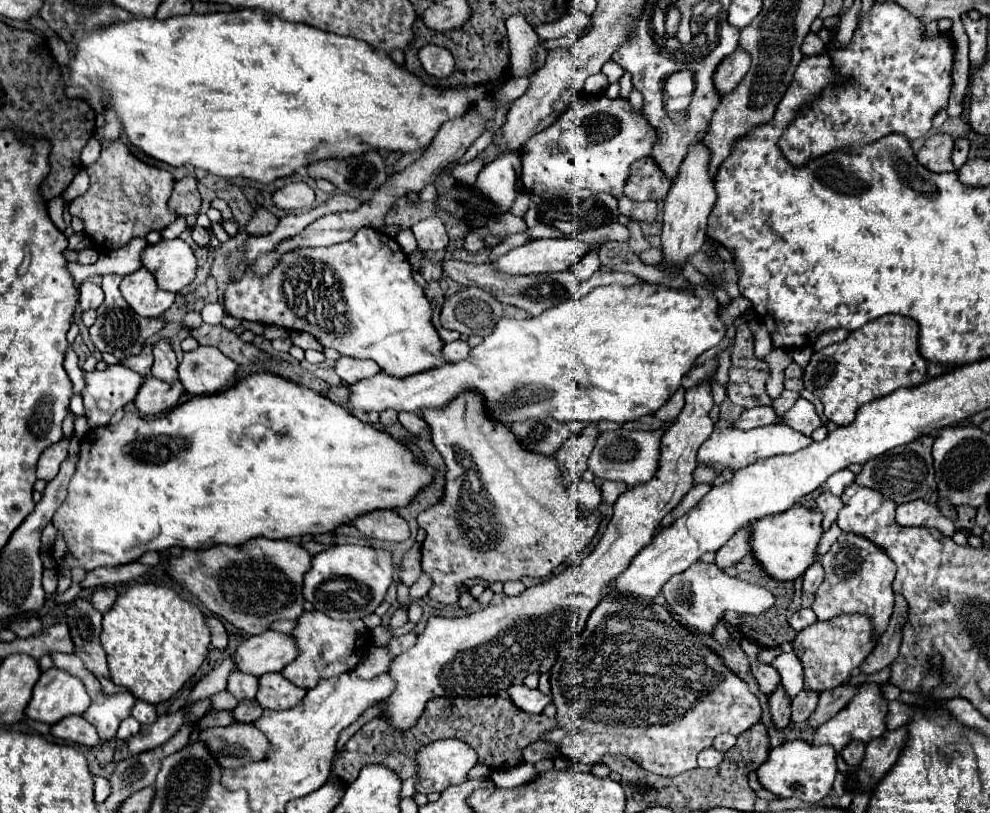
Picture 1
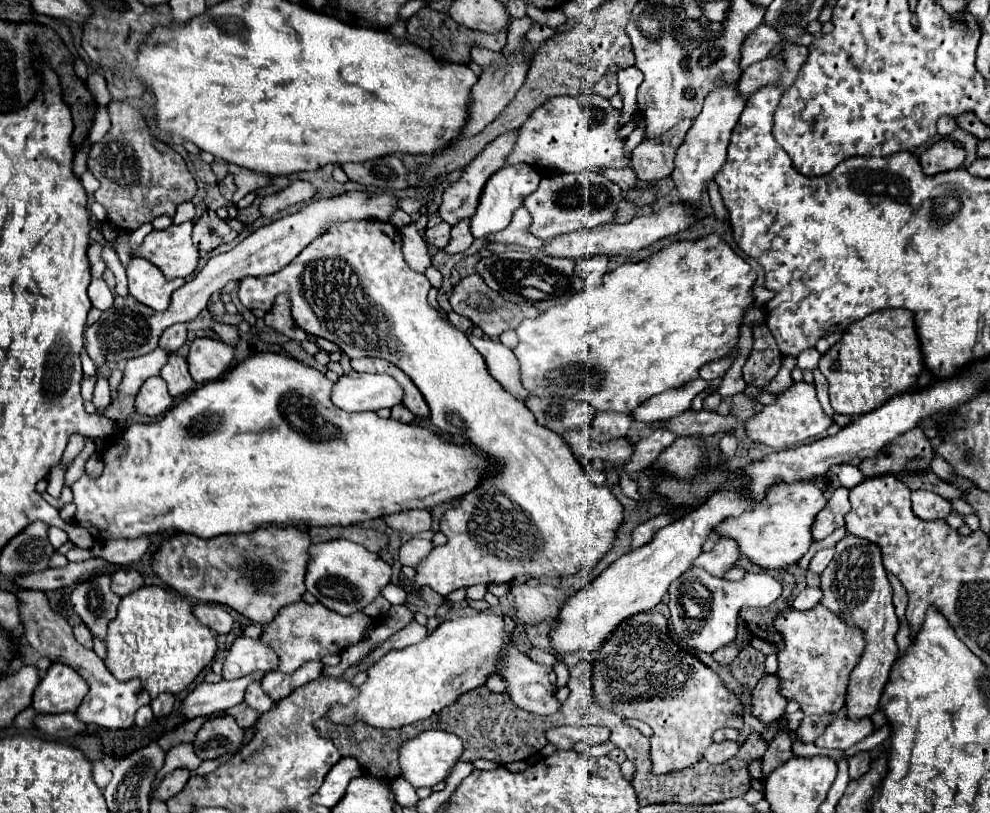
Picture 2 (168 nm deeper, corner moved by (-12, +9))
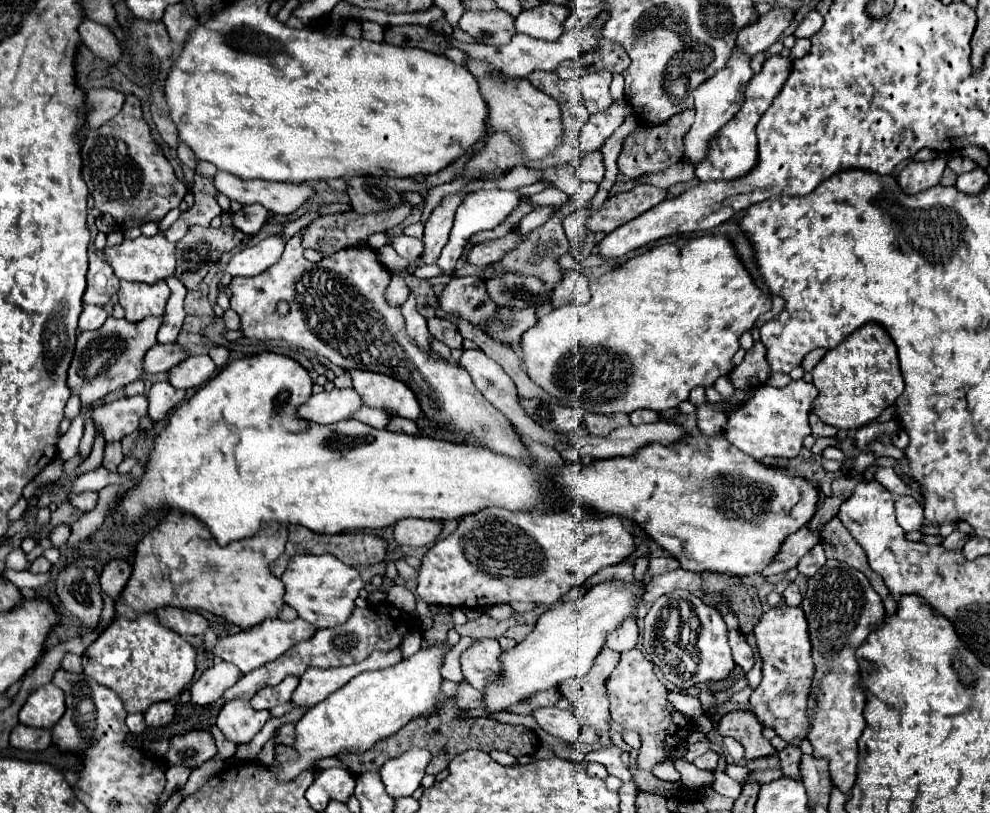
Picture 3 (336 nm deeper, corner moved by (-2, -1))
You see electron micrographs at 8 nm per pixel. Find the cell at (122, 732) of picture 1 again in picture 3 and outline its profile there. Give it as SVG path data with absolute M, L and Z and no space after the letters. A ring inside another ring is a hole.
M132 713L132 715L128 715L128 717L126 717L126 725L128 725L128 729L130 729L134 735L144 733L144 729L146 729L144 715L142 715L142 713Z

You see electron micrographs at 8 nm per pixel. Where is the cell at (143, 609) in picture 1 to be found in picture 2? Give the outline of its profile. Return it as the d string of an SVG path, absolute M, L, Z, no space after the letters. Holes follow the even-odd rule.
M148 585L122 597L118 615L108 623L106 647L108 657L104 663L108 671L120 681L140 679L154 699L160 693L176 695L184 691L210 665L218 643L216 633L196 619L194 605L188 599L166 587Z

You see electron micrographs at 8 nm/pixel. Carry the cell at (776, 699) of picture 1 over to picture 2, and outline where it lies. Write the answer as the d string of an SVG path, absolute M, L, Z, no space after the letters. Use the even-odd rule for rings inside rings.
M780 717L778 721L780 731L778 735L770 741L768 751L762 757L762 773L764 777L776 769L776 765L782 765L786 759L792 757L792 741L790 741L790 729L786 723L786 717Z

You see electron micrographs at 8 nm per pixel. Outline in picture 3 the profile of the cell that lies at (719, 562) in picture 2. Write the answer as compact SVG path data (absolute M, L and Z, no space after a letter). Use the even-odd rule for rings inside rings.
M674 569L674 571L668 571L664 575L650 579L650 583L646 585L646 593L642 593L642 603L652 603L658 597L662 597L674 589L686 589L690 593L698 593L700 585L702 585L702 579L698 573Z

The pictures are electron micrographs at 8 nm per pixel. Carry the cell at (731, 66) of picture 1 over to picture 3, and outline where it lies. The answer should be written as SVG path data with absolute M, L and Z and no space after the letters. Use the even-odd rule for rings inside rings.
M770 9L770 13L760 15L754 25L748 25L742 33L738 33L736 45L750 57L762 53L782 37L784 29L792 21L794 13L790 13L790 9Z

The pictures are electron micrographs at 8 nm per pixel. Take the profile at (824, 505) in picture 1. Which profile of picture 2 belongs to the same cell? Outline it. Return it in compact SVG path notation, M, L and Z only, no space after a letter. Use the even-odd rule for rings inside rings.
M838 487L834 491L834 495L830 497L830 501L826 503L826 507L818 513L814 527L812 527L812 535L816 541L828 537L834 529L844 527L844 517L850 511L850 503L848 503L848 489L846 487Z

